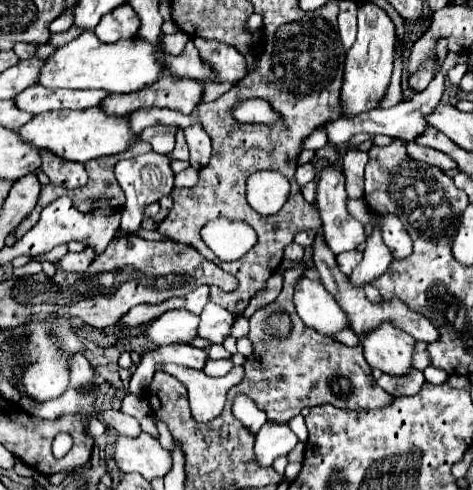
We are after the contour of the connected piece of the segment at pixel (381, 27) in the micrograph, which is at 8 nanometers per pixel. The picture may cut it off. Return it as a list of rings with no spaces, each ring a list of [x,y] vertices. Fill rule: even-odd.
[[[362,2],[358,6],[358,38],[346,54],[344,82],[340,90],[340,102],[346,118],[354,118],[362,112],[378,108],[378,104],[386,96],[394,64],[394,44],[396,32],[388,14],[372,2]]]

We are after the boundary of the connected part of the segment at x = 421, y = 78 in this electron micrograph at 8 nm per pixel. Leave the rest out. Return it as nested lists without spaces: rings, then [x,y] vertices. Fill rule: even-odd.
[[[426,68],[426,70],[420,70],[420,72],[412,74],[412,76],[408,78],[408,84],[410,84],[410,88],[412,88],[414,92],[422,92],[422,90],[428,88],[430,80],[432,80],[432,70]]]

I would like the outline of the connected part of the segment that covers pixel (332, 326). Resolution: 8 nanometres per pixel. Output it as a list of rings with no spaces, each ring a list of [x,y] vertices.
[[[302,276],[294,286],[294,306],[302,322],[324,336],[334,336],[342,328],[348,328],[346,314],[320,280]]]

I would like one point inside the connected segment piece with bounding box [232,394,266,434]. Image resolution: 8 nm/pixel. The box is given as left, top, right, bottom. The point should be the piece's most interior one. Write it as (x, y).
(243, 408)

